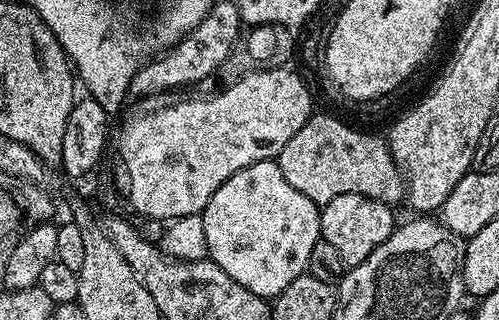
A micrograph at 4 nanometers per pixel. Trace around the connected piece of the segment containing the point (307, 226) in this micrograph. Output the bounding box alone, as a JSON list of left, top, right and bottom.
[200,160,322,298]

